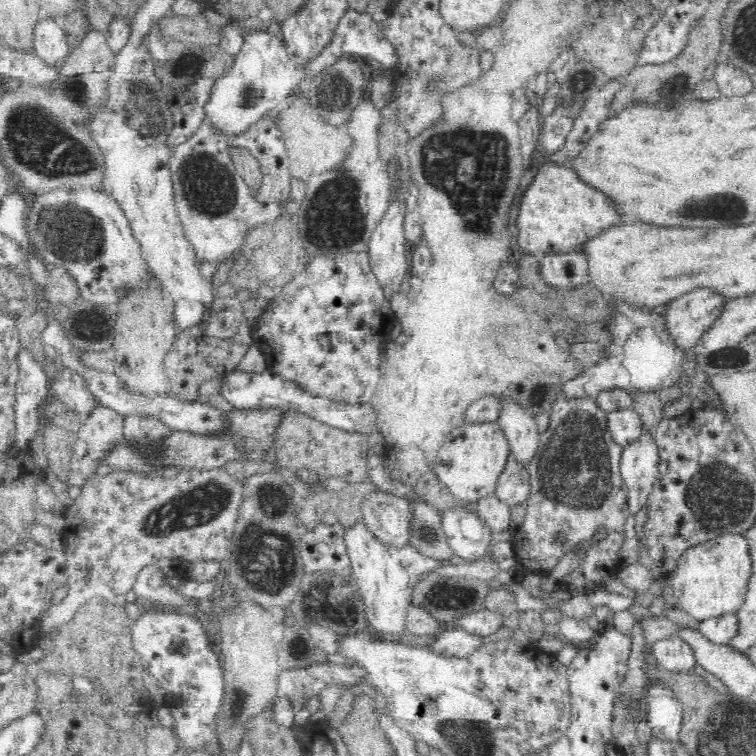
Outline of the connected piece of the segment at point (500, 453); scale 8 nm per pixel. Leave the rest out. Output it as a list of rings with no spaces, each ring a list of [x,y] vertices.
[[[497,421],[462,422],[449,432],[438,452],[432,471],[437,476],[436,487],[458,496],[464,502],[476,502],[492,495],[510,453],[510,446]]]

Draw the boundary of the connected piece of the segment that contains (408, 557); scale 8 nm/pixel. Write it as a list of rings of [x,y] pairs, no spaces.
[[[360,521],[350,526],[344,535],[344,542],[354,583],[360,592],[364,614],[370,626],[370,632],[376,637],[389,638],[392,630],[402,629],[405,614],[411,604],[411,594],[418,580],[431,572],[437,566],[437,562],[428,555],[422,554],[414,546],[396,548],[382,544],[370,534]]]

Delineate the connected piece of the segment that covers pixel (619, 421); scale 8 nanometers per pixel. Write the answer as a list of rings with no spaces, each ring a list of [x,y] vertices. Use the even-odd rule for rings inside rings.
[[[634,409],[616,410],[607,413],[608,431],[617,444],[623,448],[634,443],[646,431],[643,420]]]

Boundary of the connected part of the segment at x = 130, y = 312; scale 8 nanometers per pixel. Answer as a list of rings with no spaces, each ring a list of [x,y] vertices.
[[[157,279],[148,280],[148,288],[134,292],[130,298],[118,304],[117,319],[111,323],[114,328],[114,359],[110,365],[113,372],[129,394],[144,395],[160,399],[172,395],[172,384],[166,372],[164,358],[178,339],[179,332],[173,323],[175,303]]]

